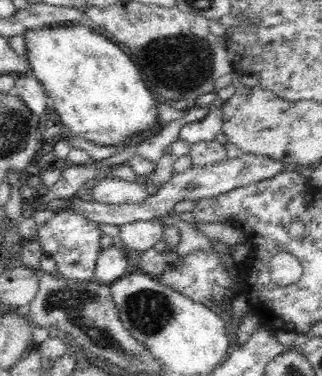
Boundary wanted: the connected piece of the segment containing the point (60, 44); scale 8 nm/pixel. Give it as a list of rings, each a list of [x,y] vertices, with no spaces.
[[[73,22],[33,28],[23,35],[32,75],[55,100],[65,132],[101,146],[123,146],[131,136],[158,124],[155,95],[143,83],[135,62],[111,38]]]

